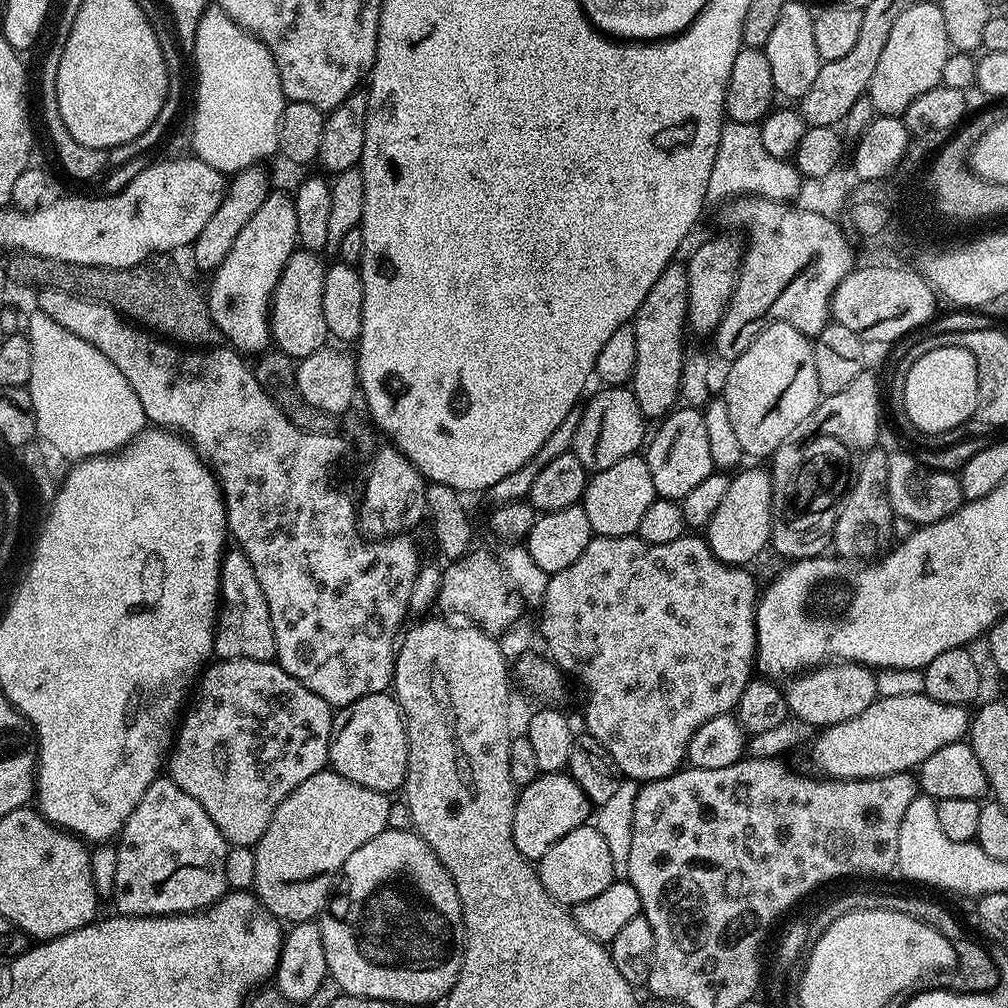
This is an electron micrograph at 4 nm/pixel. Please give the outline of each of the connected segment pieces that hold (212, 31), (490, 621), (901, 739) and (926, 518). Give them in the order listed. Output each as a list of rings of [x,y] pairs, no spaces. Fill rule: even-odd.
[[[209,6],[198,22],[196,35],[196,117],[192,120],[192,148],[197,160],[206,162],[223,174],[235,174],[263,165],[277,155],[280,147],[280,123],[286,97],[276,59],[267,46],[252,33],[244,31],[219,6]]]
[[[470,552],[460,560],[451,561],[441,571],[437,607],[466,616],[487,634],[500,636],[521,621],[519,618],[524,610],[524,603],[520,593],[509,582],[499,557],[488,552],[475,552]]]
[[[923,692],[880,696],[858,718],[819,729],[812,744],[812,764],[829,780],[865,780],[912,772],[934,750],[964,740],[969,723],[970,712],[965,705],[934,702]]]
[[[889,451],[886,462],[886,490],[895,515],[910,518],[913,526],[933,524],[959,510],[965,503],[960,489],[960,477],[954,472],[939,472],[928,468],[915,455]]]

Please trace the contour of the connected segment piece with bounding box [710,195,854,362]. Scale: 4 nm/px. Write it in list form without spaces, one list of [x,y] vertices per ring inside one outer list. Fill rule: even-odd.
[[[737,196],[728,200],[722,209],[724,220],[730,227],[748,231],[748,244],[746,240],[740,261],[740,277],[736,279],[736,288],[726,314],[710,337],[717,354],[724,362],[736,360],[750,346],[750,342],[754,342],[759,332],[771,324],[789,324],[805,336],[815,337],[829,323],[832,295],[838,282],[842,282],[842,278],[846,278],[854,267],[849,237],[845,236],[839,223],[833,217],[799,208],[795,203],[772,201],[760,196]]]

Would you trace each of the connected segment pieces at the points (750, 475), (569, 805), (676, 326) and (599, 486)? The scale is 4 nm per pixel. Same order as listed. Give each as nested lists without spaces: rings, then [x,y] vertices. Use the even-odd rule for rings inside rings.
[[[741,467],[731,477],[730,490],[726,490],[706,529],[713,554],[722,562],[737,566],[751,565],[751,560],[769,547],[772,538],[772,473],[767,467],[748,467]]]
[[[567,771],[543,773],[534,778],[534,782],[519,789],[512,819],[514,846],[518,846],[526,859],[538,862],[544,857],[546,850],[550,850],[550,846],[558,842],[558,838],[585,824],[589,816],[590,805],[586,794],[582,794],[582,786],[578,786],[578,782],[574,782]]]
[[[673,262],[650,286],[650,294],[642,298],[636,315],[631,317],[634,326],[636,355],[634,374],[630,387],[642,414],[653,422],[659,421],[677,407],[681,399],[680,379],[683,374],[683,358],[688,322],[688,270],[683,263]]]
[[[643,455],[627,456],[622,458],[622,462],[614,462],[606,470],[595,473],[584,486],[582,506],[586,510],[586,518],[590,518],[590,526],[593,533],[598,536],[631,536],[639,533],[642,514],[646,514],[646,509],[650,502],[657,500],[654,482],[650,479],[650,466]]]

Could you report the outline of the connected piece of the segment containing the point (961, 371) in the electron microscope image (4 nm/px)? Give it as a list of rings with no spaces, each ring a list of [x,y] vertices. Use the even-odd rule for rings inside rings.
[[[958,346],[933,350],[910,367],[906,377],[904,404],[906,414],[917,430],[936,435],[951,430],[975,417],[978,402],[978,370],[974,354]]]

